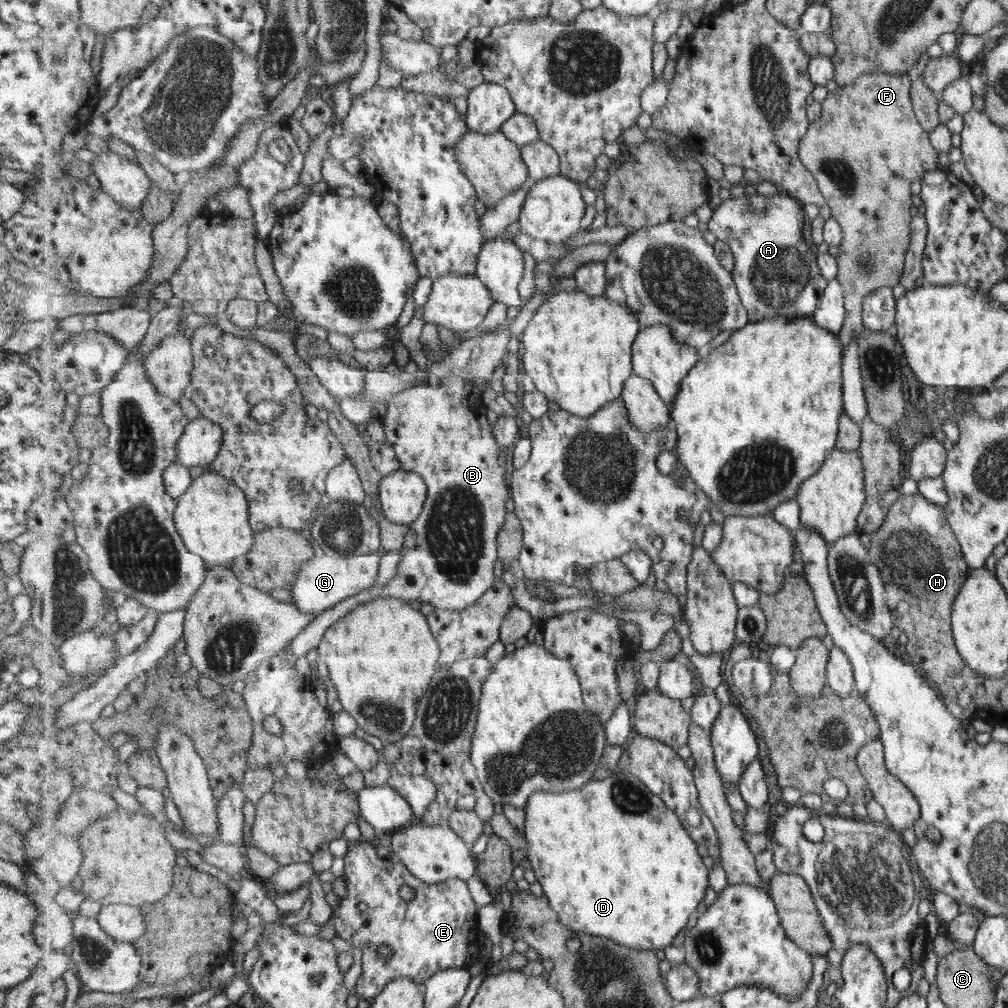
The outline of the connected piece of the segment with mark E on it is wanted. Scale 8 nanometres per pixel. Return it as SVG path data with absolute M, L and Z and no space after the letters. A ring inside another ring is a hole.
M373 842L349 843L344 859L344 881L348 892L335 908L337 915L331 917L335 936L351 943L362 951L362 973L356 983L356 995L363 999L375 998L386 986L397 978L411 978L413 982L425 984L441 970L473 967L479 955L481 928L477 924L478 904L473 902L467 882L450 879L437 884L427 884L411 874L405 864L396 857L381 858ZM402 891L415 893L411 900L401 896ZM381 946L389 946L393 955L385 959L379 954Z

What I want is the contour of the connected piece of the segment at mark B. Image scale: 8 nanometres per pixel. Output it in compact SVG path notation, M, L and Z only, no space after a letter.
M447 376L440 380L441 384L437 388L431 388L426 384L418 385L417 387L407 388L406 390L396 394L387 408L387 414L383 418L383 427L386 434L386 442L393 446L399 461L403 464L404 470L415 472L423 476L428 486L428 497L423 512L418 517L418 520L411 523L409 532L405 537L405 545L403 550L400 551L400 562L398 563L397 574L382 587L377 586L375 592L378 598L383 597L395 597L398 599L404 599L407 601L418 600L421 603L427 603L432 605L435 610L444 609L445 611L455 611L460 609L467 609L474 606L478 600L495 584L495 562L499 558L498 554L498 534L503 528L503 525L507 522L507 500L511 499L512 492L510 490L510 475L512 470L511 465L511 450L503 450L497 440L495 440L494 425L489 424L486 416L486 408L480 401L480 392L475 388L469 389L465 385L465 380L461 376Z

